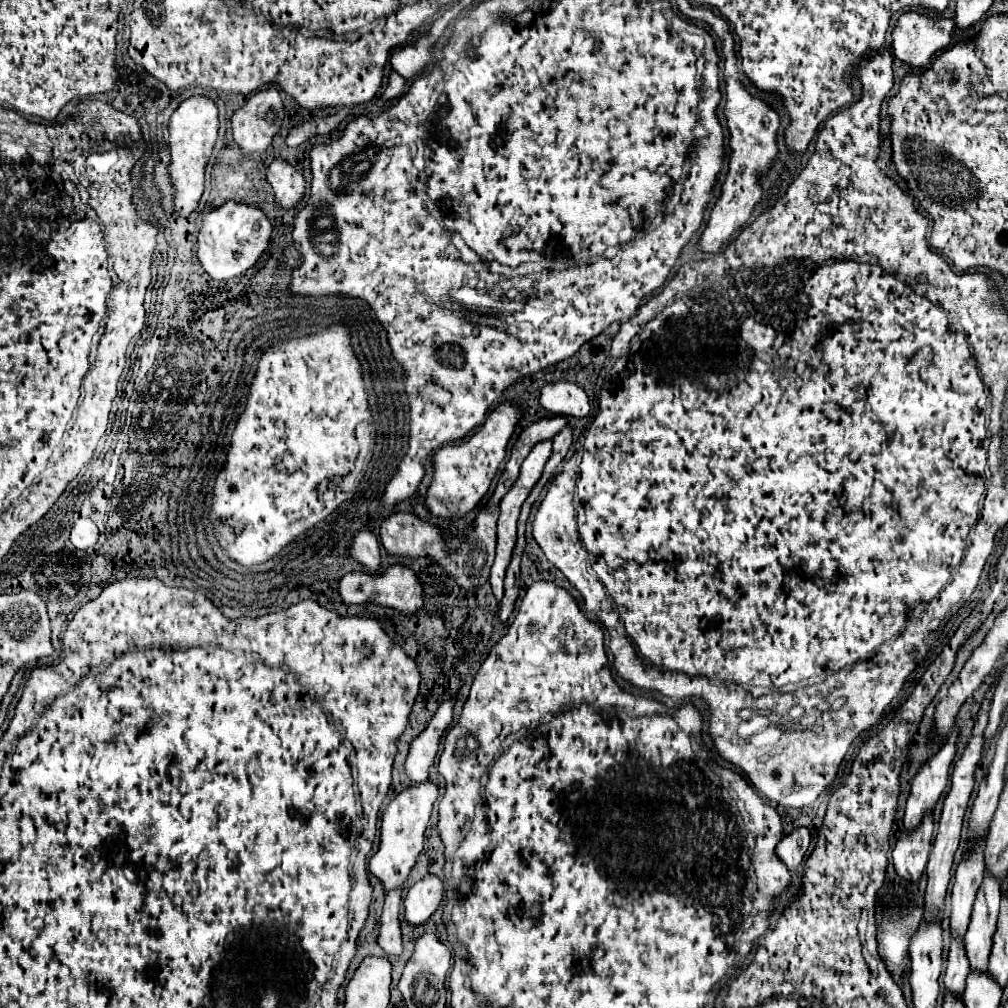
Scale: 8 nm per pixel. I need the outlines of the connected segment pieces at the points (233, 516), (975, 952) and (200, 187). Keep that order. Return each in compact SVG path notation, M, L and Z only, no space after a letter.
M340 325L330 327L320 335L278 343L262 355L246 409L232 435L226 467L216 479L214 497L210 501L210 521L214 523L218 541L228 551L230 559L244 567L272 559L296 535L326 519L348 499L348 495L340 493L336 487L318 493L318 483L330 477L342 477L354 469L358 457L354 429L370 417L360 373L362 369L350 347L348 329Z
M984 875L982 887L978 889L978 895L974 901L972 921L964 937L966 957L970 959L970 967L978 973L988 969L992 937L996 931L996 923L998 923L1000 899L1002 899L1000 885L990 875Z
M196 95L188 97L180 103L180 107L170 117L170 163L168 163L168 177L174 189L172 195L172 211L180 217L188 217L196 207L204 191L204 167L210 159L212 147L218 135L218 109L212 99Z

